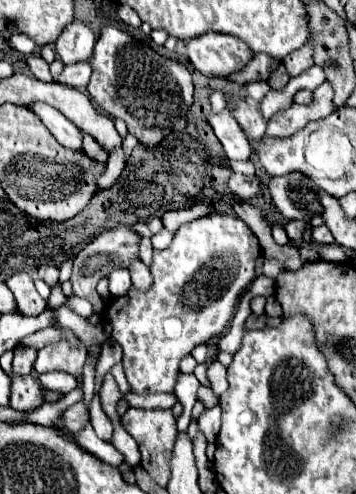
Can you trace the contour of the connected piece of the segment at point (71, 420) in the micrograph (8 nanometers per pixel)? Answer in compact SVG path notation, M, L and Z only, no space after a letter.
M78 402L78 404L72 404L68 410L64 410L62 418L64 418L64 424L70 426L72 432L78 432L78 428L82 428L82 424L86 424L86 420L90 420L90 414L88 414L86 404Z

